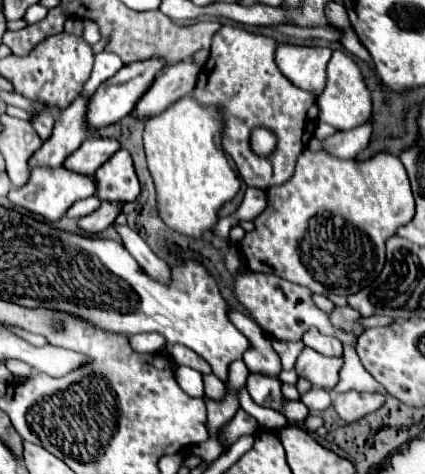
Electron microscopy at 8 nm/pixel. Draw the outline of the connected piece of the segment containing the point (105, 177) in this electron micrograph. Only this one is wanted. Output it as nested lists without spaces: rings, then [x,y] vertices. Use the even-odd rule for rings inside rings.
[[[119,149],[103,167],[95,173],[97,197],[107,201],[133,201],[139,195],[139,181],[133,169],[129,151]]]

